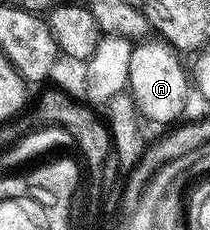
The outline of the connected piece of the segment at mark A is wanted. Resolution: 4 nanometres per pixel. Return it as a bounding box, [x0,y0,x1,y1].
[128,39,188,123]

